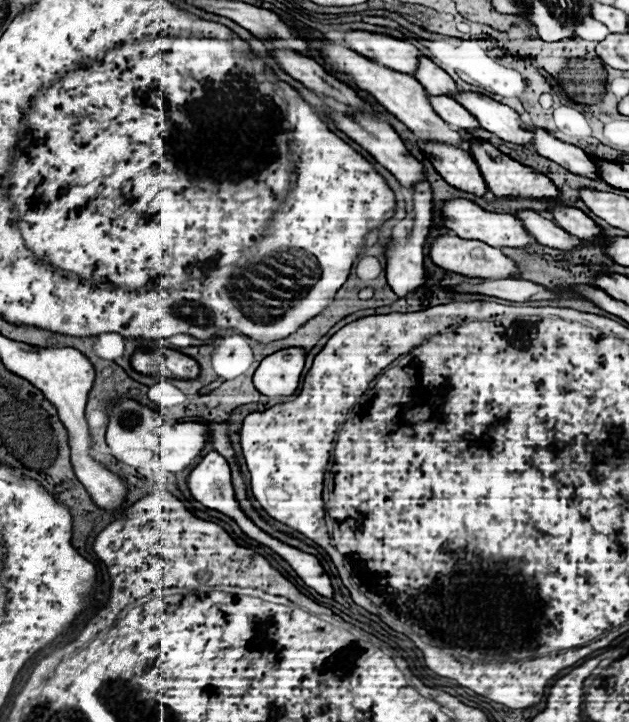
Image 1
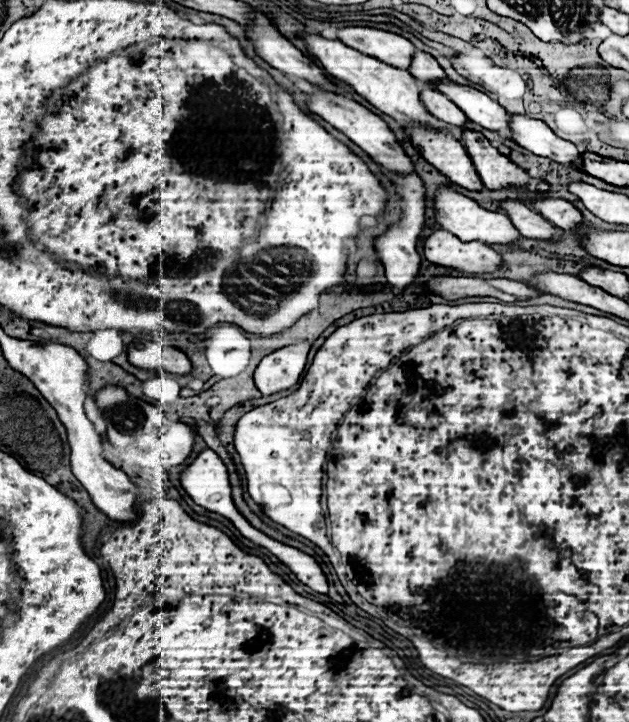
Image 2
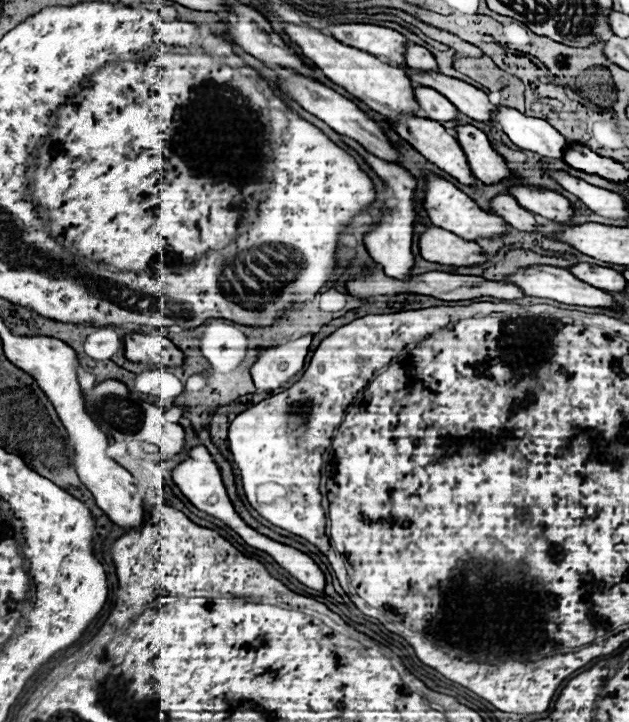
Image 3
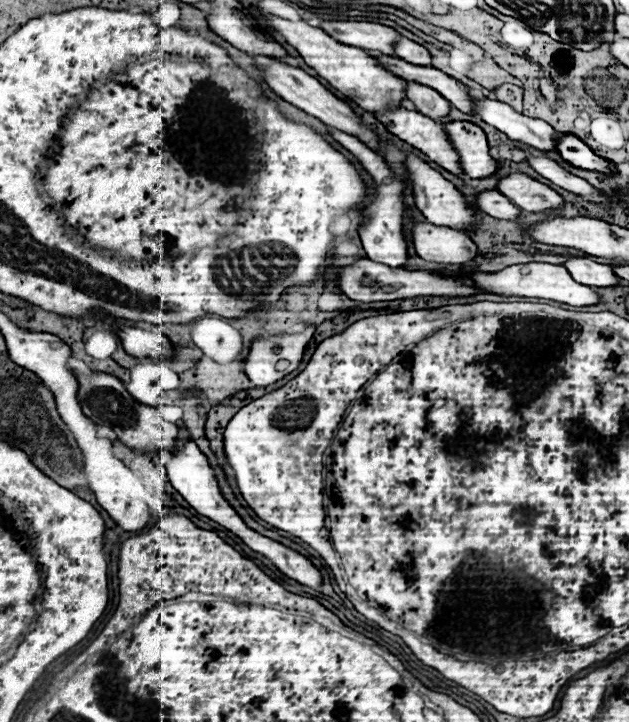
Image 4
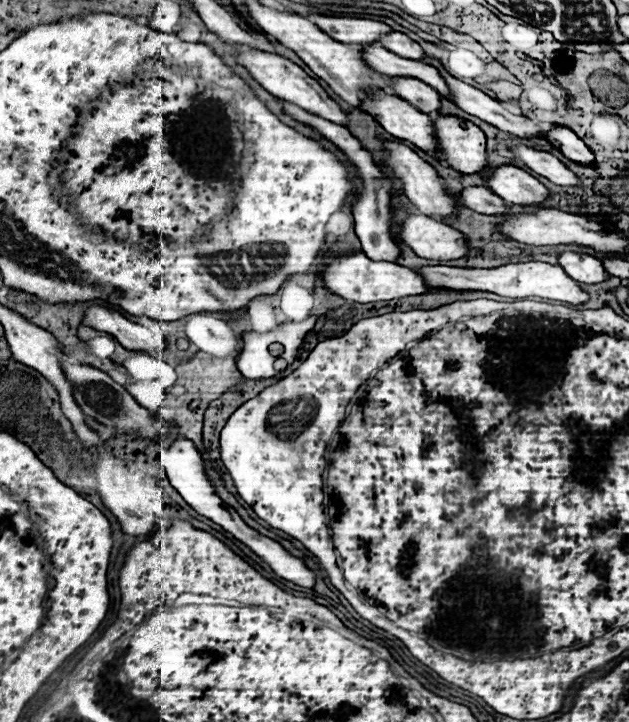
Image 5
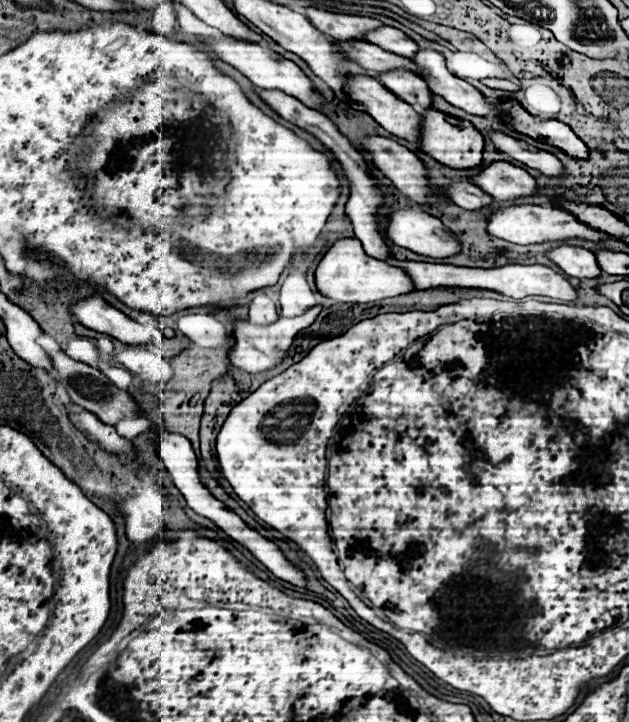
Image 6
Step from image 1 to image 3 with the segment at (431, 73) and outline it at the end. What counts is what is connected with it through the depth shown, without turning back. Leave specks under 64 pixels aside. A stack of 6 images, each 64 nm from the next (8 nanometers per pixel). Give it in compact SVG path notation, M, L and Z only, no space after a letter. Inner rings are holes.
M408 44L406 48L406 66L412 72L440 72L434 56L416 44Z

